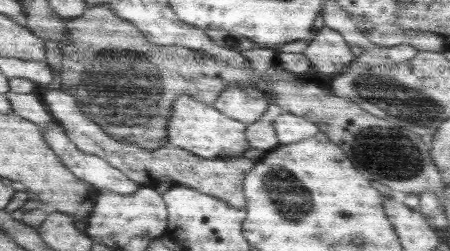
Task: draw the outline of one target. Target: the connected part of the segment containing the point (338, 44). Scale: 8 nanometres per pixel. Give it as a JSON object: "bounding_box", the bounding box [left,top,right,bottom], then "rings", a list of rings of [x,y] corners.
{"bounding_box":[302,26,355,77],"rings":[[[323,26],[313,31],[312,36],[302,53],[311,62],[312,75],[335,77],[355,57],[343,36],[330,27]]]}

